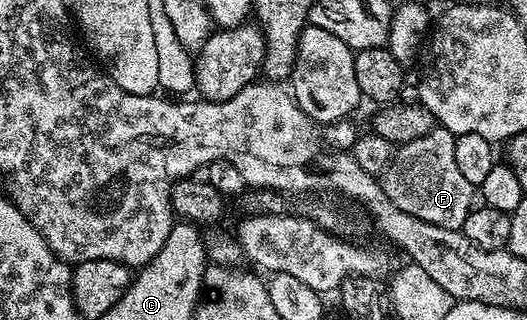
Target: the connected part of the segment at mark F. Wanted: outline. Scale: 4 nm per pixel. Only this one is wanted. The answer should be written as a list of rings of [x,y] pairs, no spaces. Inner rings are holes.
[[[435,128],[427,136],[400,147],[380,184],[395,208],[419,220],[427,220],[427,224],[439,224],[439,228],[452,230],[464,227],[479,198],[478,187],[472,186],[459,172],[459,164],[455,164],[455,136],[444,128]]]

